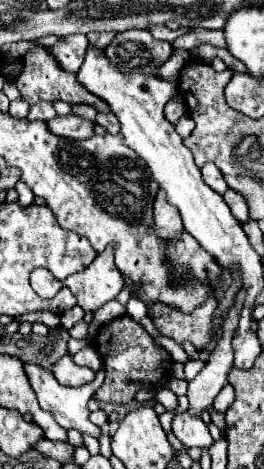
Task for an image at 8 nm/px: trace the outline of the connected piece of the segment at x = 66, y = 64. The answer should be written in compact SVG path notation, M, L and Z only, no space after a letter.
M73 34L73 36L67 36L63 42L55 42L53 46L49 46L49 52L53 54L53 58L57 58L63 70L77 74L77 70L83 64L87 46L89 46L87 36Z

